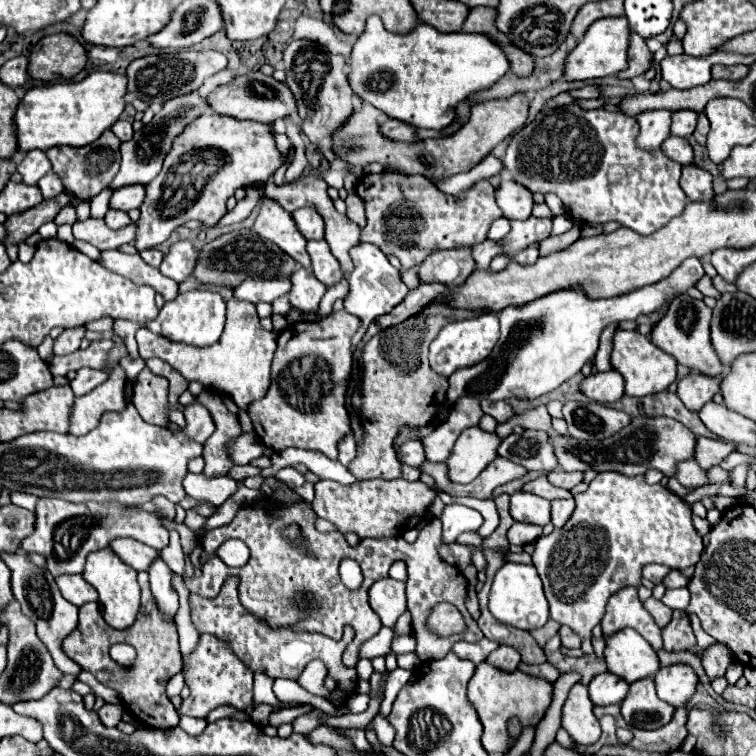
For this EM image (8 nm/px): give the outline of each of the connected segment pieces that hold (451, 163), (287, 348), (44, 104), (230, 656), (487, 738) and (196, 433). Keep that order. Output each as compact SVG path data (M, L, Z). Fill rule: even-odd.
M518 92L510 98L480 102L472 108L470 120L456 134L448 138L434 138L434 140L424 140L414 144L384 140L384 136L380 136L380 130L378 130L378 124L382 118L384 114L380 110L372 108L370 104L362 104L360 112L354 112L352 120L348 120L348 124L344 124L344 128L336 132L336 136L332 138L334 152L342 160L358 168L362 168L362 164L368 164L368 162L380 162L384 170L392 166L392 168L404 170L406 174L444 178L444 176L454 176L454 174L472 170L472 166L476 166L484 156L488 156L496 144L500 144L516 128L522 128L528 118L528 98L524 92Z
M346 310L328 314L322 322L292 322L280 336L272 362L272 384L268 394L248 408L260 442L282 452L284 448L316 450L336 458L336 442L350 432L350 416L344 406L346 386L352 372L350 338L360 320Z
M92 72L80 82L64 82L54 86L38 86L26 92L18 110L18 148L20 152L30 152L34 148L48 150L52 146L72 146L80 148L108 130L124 112L128 78L114 72Z
M202 634L196 650L188 658L188 666L184 670L186 684L190 688L190 696L182 702L180 712L194 718L204 718L210 710L218 706L234 706L238 710L252 708L252 722L260 726L268 726L270 712L274 710L270 704L256 704L253 696L254 673L233 652L224 640L216 636Z
M480 662L476 666L476 672L472 676L472 680L468 682L468 700L474 706L484 732L482 732L482 746L486 752L490 754L504 754L508 748L508 730L506 730L506 722L512 716L518 716L522 726L536 726L544 712L550 706L550 698L552 698L552 684L548 684L546 680L528 676L520 670L514 672L500 672L500 668L488 664L488 662Z
M198 400L184 406L182 412L184 412L184 418L186 418L186 428L184 428L186 434L192 440L196 440L198 444L204 444L212 436L212 432L216 430L210 412Z

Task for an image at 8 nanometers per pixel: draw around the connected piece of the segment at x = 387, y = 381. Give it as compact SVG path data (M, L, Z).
M444 302L430 304L420 316L412 316L398 326L372 336L362 348L362 406L358 410L360 424L364 430L364 440L356 448L356 458L350 462L348 470L360 480L382 478L394 480L402 476L402 466L394 454L394 440L402 428L422 428L426 426L440 404L446 400L448 378L438 376L428 364L428 346L438 336L438 332L450 324L464 318L480 316L478 312L454 310Z

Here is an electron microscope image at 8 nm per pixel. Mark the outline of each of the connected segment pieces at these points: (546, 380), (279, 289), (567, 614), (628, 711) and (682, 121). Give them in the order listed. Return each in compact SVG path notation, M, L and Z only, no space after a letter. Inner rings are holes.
M688 258L678 266L666 280L644 286L638 290L632 290L622 296L606 298L606 300L588 300L582 292L568 290L568 292L552 292L552 296L544 296L540 300L534 300L532 304L524 304L524 308L504 308L504 312L498 314L502 334L496 344L496 348L490 352L486 360L482 360L476 366L468 366L462 370L456 370L450 376L450 394L448 400L454 404L460 396L472 396L478 400L508 400L508 398L538 398L544 396L552 390L556 390L562 382L572 378L582 370L582 366L594 358L598 350L598 338L600 332L610 324L610 322L622 322L622 320L636 320L638 316L646 316L650 312L656 312L662 308L662 304L668 302L676 292L686 292L690 286L694 286L700 278L704 276L702 262L700 258Z
M290 276L276 278L248 278L234 290L234 296L240 300L248 300L252 304L258 302L274 302L276 298L290 292Z
M600 472L600 474L590 482L590 488L588 488L584 494L576 494L574 500L576 500L576 510L574 510L572 518L568 520L568 524L562 528L564 536L556 536L556 532L552 532L552 534L548 534L548 536L540 536L540 538L536 540L536 550L532 552L532 564L534 564L534 568L538 570L540 580L544 582L544 594L546 594L548 604L550 604L550 618L556 620L556 622L560 622L560 624L570 626L570 628L572 628L578 636L582 636L582 638L590 638L590 636L592 636L592 628L602 620L602 616L604 616L604 606L606 606L606 602L608 602L608 598L610 598L612 594L616 594L616 592L622 590L624 586L634 586L634 588L638 588L638 586L642 584L642 568L644 568L646 564L658 562L658 564L670 566L672 570L684 570L684 568L688 568L688 566L694 566L694 564L700 560L700 554L702 554L704 546L702 546L700 534L698 534L696 528L692 526L692 510L690 510L690 506L688 506L682 498L678 498L674 492L670 492L670 490L664 488L662 484L652 484L652 486L650 486L650 484L646 484L644 476L624 476L624 474L616 474L616 472Z
M642 678L630 684L628 696L622 700L622 716L634 728L656 730L672 720L674 706L656 696L654 680Z
M694 110L672 112L672 134L680 136L680 138L690 136L696 128L696 120L698 120L698 112L694 112Z

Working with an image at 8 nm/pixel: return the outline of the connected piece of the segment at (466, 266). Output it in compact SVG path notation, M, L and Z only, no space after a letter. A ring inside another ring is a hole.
M454 248L428 256L428 260L420 264L418 274L422 282L438 282L456 288L472 274L474 268L476 262L472 258L472 248Z

